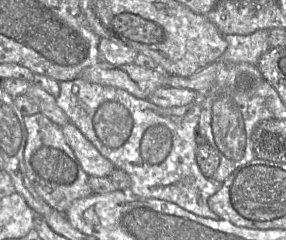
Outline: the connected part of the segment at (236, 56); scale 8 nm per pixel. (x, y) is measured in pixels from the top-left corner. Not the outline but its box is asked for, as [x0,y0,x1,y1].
[217,29,270,65]

